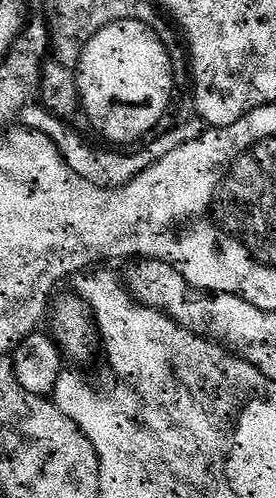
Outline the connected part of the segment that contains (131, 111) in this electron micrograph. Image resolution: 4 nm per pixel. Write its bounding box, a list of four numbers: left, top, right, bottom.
[77,20,171,144]

